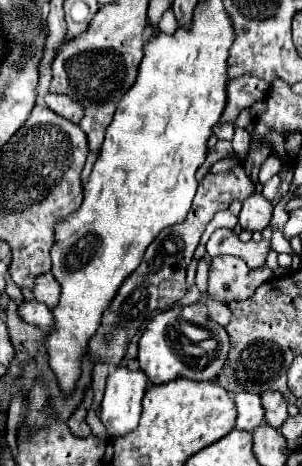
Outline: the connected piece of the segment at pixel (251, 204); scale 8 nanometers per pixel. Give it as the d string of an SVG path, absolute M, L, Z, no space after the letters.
M253 192L247 200L243 200L239 224L249 232L261 232L263 228L269 226L271 214L273 214L273 204L261 192Z

